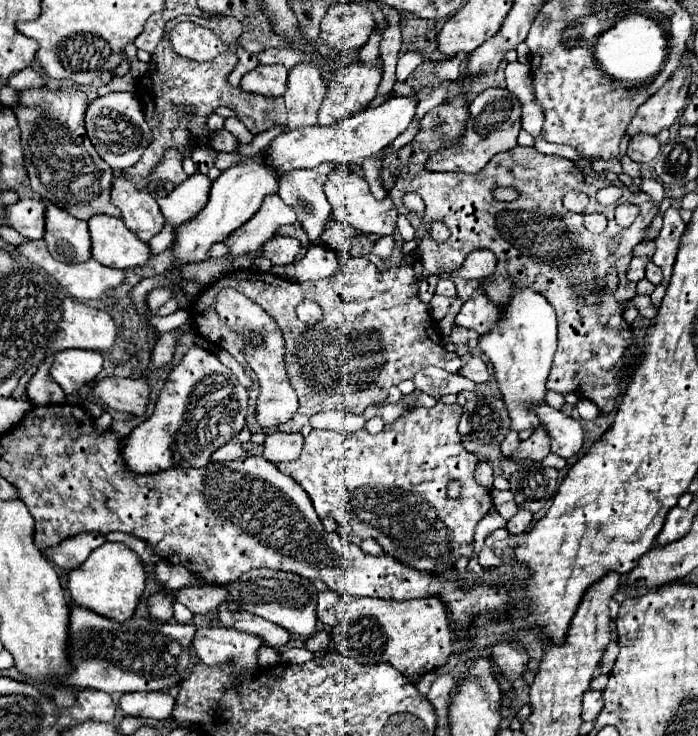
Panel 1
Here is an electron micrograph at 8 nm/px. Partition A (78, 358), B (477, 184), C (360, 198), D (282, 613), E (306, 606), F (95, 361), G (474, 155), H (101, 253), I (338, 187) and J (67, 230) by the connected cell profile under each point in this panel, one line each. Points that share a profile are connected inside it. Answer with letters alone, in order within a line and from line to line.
A F
B
C I
D E
G
H
J

